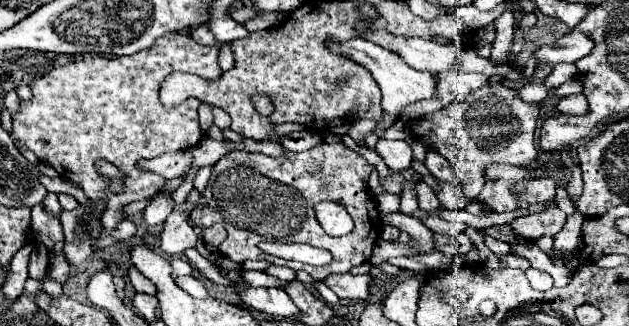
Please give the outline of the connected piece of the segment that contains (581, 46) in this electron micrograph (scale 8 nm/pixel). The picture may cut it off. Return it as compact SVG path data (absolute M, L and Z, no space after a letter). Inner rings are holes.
M572 30L570 34L558 38L558 42L542 46L534 52L534 62L536 68L546 66L556 66L556 64L572 64L576 60L580 60L582 56L586 56L592 50L592 40L580 32L580 30Z

